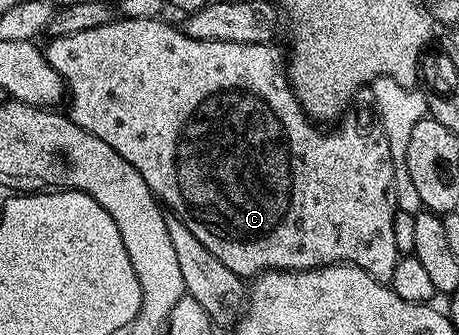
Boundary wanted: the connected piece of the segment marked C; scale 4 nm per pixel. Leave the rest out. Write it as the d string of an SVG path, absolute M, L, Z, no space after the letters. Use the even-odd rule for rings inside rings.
M123 17L113 18L112 22L106 25L98 25L98 29L82 29L82 33L70 33L69 35L57 35L49 38L48 47L43 48L44 56L50 61L50 65L61 75L66 84L66 114L69 119L82 129L86 129L86 133L90 133L94 137L98 137L98 141L106 141L106 145L110 145L110 149L114 149L118 154L130 161L130 165L134 165L134 169L138 169L138 173L142 177L142 181L146 181L146 185L152 190L157 200L175 218L182 221L182 225L186 225L186 229L190 229L190 233L194 233L194 237L198 237L198 241L202 241L202 245L206 245L206 249L210 249L210 253L214 253L214 257L218 257L218 261L222 261L222 265L226 265L226 269L230 269L235 275L241 277L255 277L263 275L266 271L311 271L313 267L331 267L333 263L346 263L354 267L361 267L366 273L370 273L370 277L374 277L379 283L391 284L394 277L394 265L398 265L398 261L402 257L398 245L394 245L394 217L398 210L396 205L396 190L394 189L394 161L390 157L390 141L386 141L386 133L384 126L380 123L380 117L376 114L371 106L356 107L344 112L342 118L335 124L333 131L323 131L323 126L317 125L313 120L308 118L308 114L304 112L304 106L296 100L296 94L292 92L291 82L286 74L286 55L276 48L272 43L231 43L230 41L200 41L194 37L187 35L179 26L171 27L170 24L164 23L163 18L159 19L126 19Z

